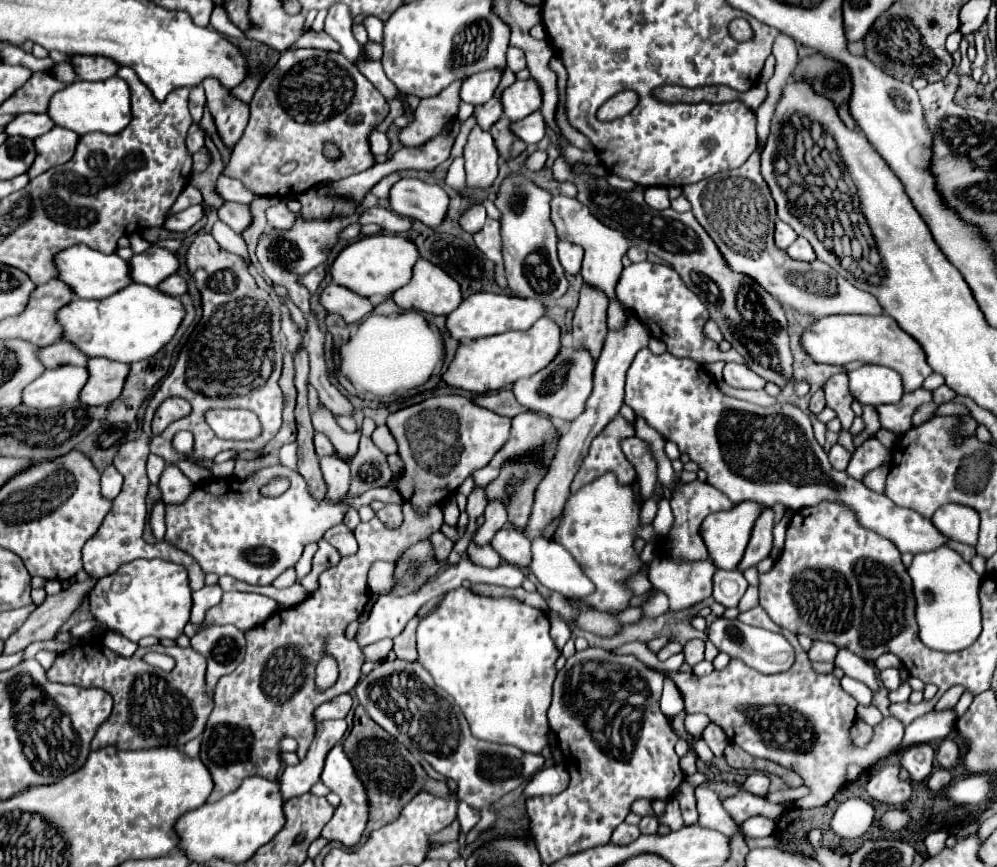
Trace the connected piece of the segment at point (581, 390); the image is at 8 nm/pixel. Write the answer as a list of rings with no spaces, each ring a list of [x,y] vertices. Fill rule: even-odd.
[[[561,346],[559,356],[555,356],[555,360],[551,364],[547,364],[547,368],[539,370],[535,376],[517,380],[513,384],[513,394],[519,400],[519,404],[523,404],[531,410],[543,412],[551,418],[571,422],[571,420],[575,420],[575,416],[583,414],[587,396],[591,396],[593,368],[595,368],[595,360],[593,360],[593,356],[589,356],[589,352],[585,348]]]

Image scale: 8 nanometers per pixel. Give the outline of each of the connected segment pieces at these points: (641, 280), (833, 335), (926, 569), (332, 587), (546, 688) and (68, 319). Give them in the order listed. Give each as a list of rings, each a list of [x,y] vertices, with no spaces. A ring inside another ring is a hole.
[[[653,262],[629,264],[627,268],[623,268],[615,290],[617,298],[647,324],[653,338],[665,342],[667,352],[671,352],[673,356],[691,358],[699,364],[709,364],[715,360],[745,364],[743,356],[721,352],[717,348],[717,342],[703,336],[703,324],[709,320],[707,308],[703,308],[703,302],[691,290],[685,288],[683,280],[671,266]]]
[[[887,314],[881,316],[827,316],[815,320],[801,336],[803,350],[819,364],[845,366],[849,362],[879,364],[895,368],[903,380],[903,390],[913,392],[921,388],[923,380],[933,372],[925,362],[923,348],[903,332]]]
[[[941,546],[931,552],[915,554],[907,572],[913,580],[913,596],[917,604],[915,616],[921,642],[939,652],[957,652],[971,646],[981,632],[981,576],[971,564],[965,562],[959,552]]]
[[[405,504],[405,520],[397,530],[389,530],[385,528],[377,518],[369,520],[369,522],[361,522],[355,528],[355,538],[359,542],[359,552],[349,556],[349,558],[341,558],[341,562],[329,570],[325,570],[319,576],[319,588],[307,596],[301,604],[293,606],[293,608],[285,608],[285,610],[277,610],[267,622],[263,622],[261,626],[245,632],[247,638],[247,652],[243,662],[235,668],[235,672],[223,676],[215,688],[215,708],[207,720],[207,726],[201,734],[201,762],[209,768],[211,778],[215,782],[215,788],[211,792],[211,796],[207,798],[207,802],[217,802],[223,796],[235,792],[241,782],[249,776],[261,776],[265,780],[277,780],[281,762],[279,762],[279,748],[277,742],[281,736],[291,736],[291,738],[303,738],[305,732],[311,732],[311,740],[315,734],[315,726],[311,722],[313,718],[313,710],[339,696],[349,692],[357,680],[361,678],[361,664],[363,654],[359,644],[355,644],[355,639],[345,638],[345,626],[359,618],[359,610],[363,610],[363,606],[369,602],[369,588],[367,588],[367,572],[371,568],[373,562],[377,560],[387,560],[387,562],[397,562],[399,556],[403,556],[403,552],[407,548],[411,548],[411,544],[417,544],[419,540],[429,538],[433,532],[441,530],[443,526],[443,514],[439,506],[433,506],[427,516],[417,516],[409,504]],[[321,652],[329,652],[337,664],[339,664],[339,680],[333,688],[325,690],[325,692],[317,692],[313,678],[315,678],[315,664],[321,656]]]
[[[465,586],[455,588],[441,598],[433,612],[419,616],[417,652],[417,660],[425,666],[425,670],[429,670],[435,684],[453,696],[475,738],[497,744],[511,744],[531,754],[539,754],[543,750],[549,732],[547,708],[551,704],[551,688],[557,676],[555,662],[561,652],[551,640],[549,620],[541,610],[527,606],[511,596],[493,598],[475,594]]]
[[[131,284],[105,300],[71,300],[57,312],[57,324],[63,328],[63,340],[75,344],[85,356],[107,356],[125,364],[151,358],[177,332],[183,318],[179,298],[167,296],[157,288]]]

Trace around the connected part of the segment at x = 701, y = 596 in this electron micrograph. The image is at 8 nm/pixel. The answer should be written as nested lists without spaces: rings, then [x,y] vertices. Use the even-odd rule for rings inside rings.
[[[657,556],[649,564],[649,580],[655,588],[669,596],[669,612],[681,612],[711,596],[711,576],[715,566],[711,560],[677,564]]]

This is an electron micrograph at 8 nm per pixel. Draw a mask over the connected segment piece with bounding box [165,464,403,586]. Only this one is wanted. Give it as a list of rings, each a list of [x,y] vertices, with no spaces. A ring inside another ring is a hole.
[[[277,464],[255,470],[247,478],[213,478],[211,482],[197,484],[185,502],[165,506],[165,540],[193,556],[205,574],[227,574],[247,584],[267,586],[283,570],[297,564],[309,542],[318,542],[331,526],[339,524],[349,506],[359,508],[371,500],[385,504],[403,502],[401,496],[389,488],[373,488],[363,496],[347,494],[341,504],[327,500],[317,502],[309,496],[307,484],[299,472]],[[273,476],[289,478],[291,488],[283,496],[265,498],[259,490]]]

